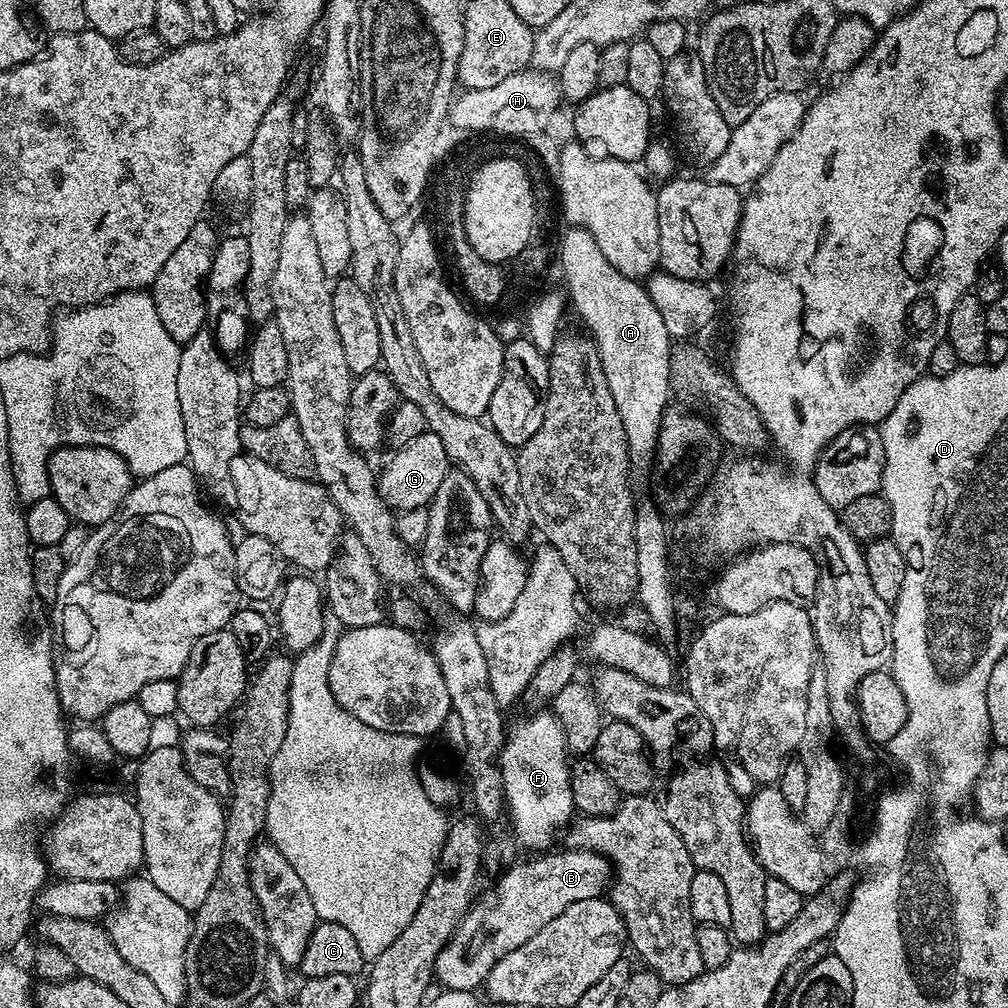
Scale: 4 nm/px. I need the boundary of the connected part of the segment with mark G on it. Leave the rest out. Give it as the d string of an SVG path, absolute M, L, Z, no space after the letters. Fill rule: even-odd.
M430 431L418 434L414 442L410 442L405 448L395 449L391 455L388 465L382 470L379 469L376 478L376 489L384 503L397 513L415 508L427 508L434 494L438 494L442 478L450 475L450 461L438 434Z

